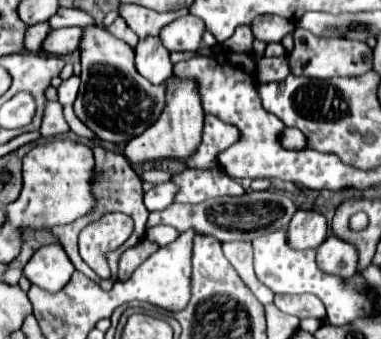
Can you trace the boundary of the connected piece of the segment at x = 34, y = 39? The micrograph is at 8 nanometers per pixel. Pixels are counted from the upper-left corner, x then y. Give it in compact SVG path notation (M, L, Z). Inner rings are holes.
M37 23L37 25L31 25L31 27L27 29L27 35L25 35L25 47L27 47L27 51L39 53L41 47L43 47L43 41L47 39L49 33L51 33L49 23Z

